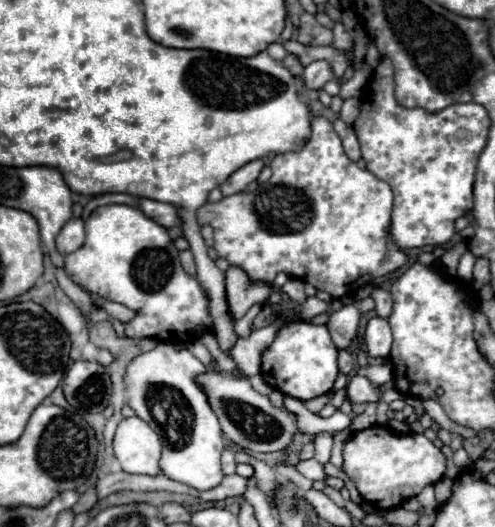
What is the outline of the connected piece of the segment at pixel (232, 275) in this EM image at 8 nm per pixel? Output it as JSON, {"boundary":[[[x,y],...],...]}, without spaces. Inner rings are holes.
{"boundary":[[[230,266],[226,272],[226,294],[230,304],[230,314],[234,320],[240,320],[250,306],[264,304],[272,292],[272,286],[266,282],[254,282],[242,268]]]}

